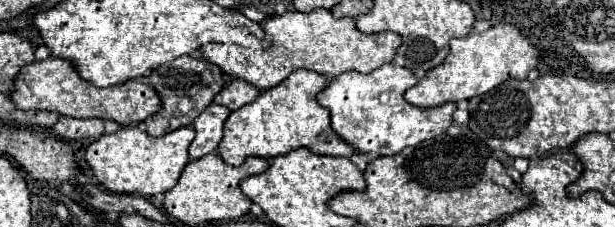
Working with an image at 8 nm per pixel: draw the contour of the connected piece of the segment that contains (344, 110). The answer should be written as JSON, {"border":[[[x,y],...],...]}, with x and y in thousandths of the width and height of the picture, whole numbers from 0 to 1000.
{"border":[[[629,278],[603,322],[561,313],[541,339],[532,383],[515,410],[515,445],[538,489],[538,568],[577,665],[597,674],[603,692],[646,683],[659,648],[681,639],[685,621],[704,612],[727,577],[733,551],[733,507],[740,489],[737,454],[720,471],[681,480],[655,436],[655,410],[678,366],[675,330],[639,278]]]}

